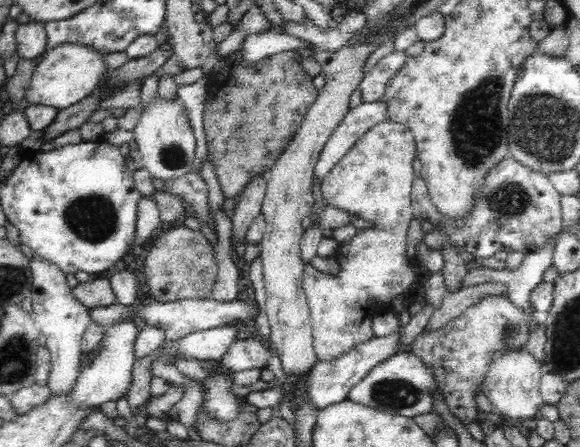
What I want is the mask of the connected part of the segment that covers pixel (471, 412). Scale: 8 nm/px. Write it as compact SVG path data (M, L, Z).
M488 294L441 328L425 327L423 334L411 340L410 353L417 355L431 367L447 408L464 427L480 424L477 417L480 408L475 396L479 394L477 390L483 388L490 356L507 347L520 349L527 346L532 332L529 318L531 311L513 305L507 295Z

